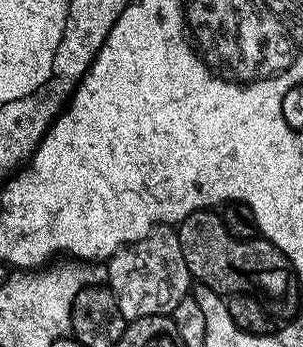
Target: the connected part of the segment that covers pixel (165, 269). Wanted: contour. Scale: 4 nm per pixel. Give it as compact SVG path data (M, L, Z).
M158 229L148 234L143 241L118 250L108 259L107 266L107 285L119 304L119 312L123 312L126 320L160 314L172 315L179 300L190 297L191 275L187 268L187 260L183 260L183 248L172 229Z

